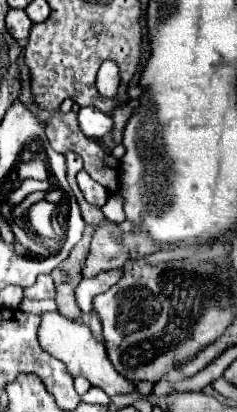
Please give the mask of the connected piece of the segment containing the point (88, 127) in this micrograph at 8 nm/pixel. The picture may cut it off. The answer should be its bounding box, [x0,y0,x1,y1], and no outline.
[78,106,114,140]

